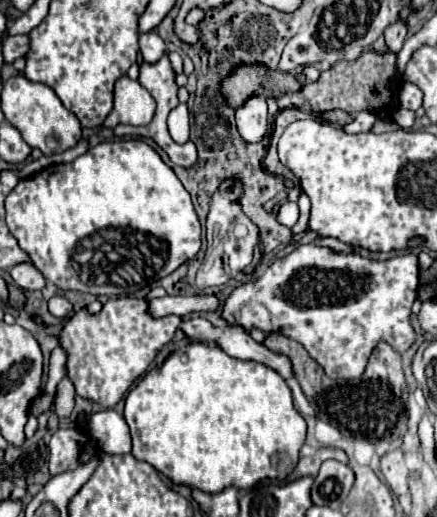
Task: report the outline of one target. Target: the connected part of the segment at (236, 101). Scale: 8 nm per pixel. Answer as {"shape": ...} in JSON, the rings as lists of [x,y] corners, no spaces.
{"shape":[[[241,63],[231,69],[231,73],[221,81],[221,95],[227,105],[237,109],[245,97],[261,93],[265,97],[279,97],[285,91],[299,91],[305,85],[303,75],[281,73],[269,69],[263,63]]]}

